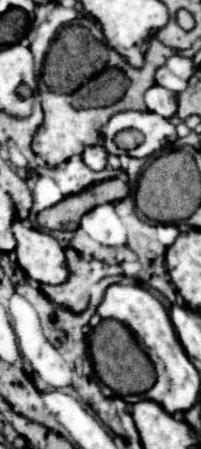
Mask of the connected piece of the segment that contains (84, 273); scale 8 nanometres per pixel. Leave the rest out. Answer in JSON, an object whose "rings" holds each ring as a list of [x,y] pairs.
{"rings":[[[72,247],[66,249],[66,265],[70,277],[62,285],[40,285],[40,289],[58,305],[82,313],[88,307],[88,287],[90,287],[90,265]]]}

